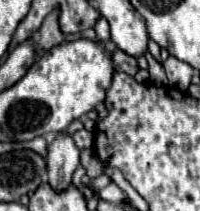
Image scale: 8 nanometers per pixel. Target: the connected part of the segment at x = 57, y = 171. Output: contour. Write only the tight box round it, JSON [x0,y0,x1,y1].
[46,132,80,192]

